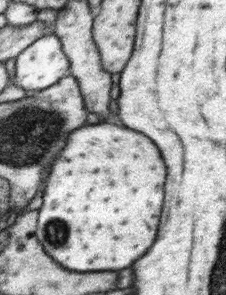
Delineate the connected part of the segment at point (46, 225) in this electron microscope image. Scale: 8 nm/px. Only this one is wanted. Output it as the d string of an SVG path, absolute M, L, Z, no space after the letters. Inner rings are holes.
M85 124L69 134L61 158L49 168L36 220L37 241L67 270L123 270L155 238L163 182L165 166L149 138L115 124Z

